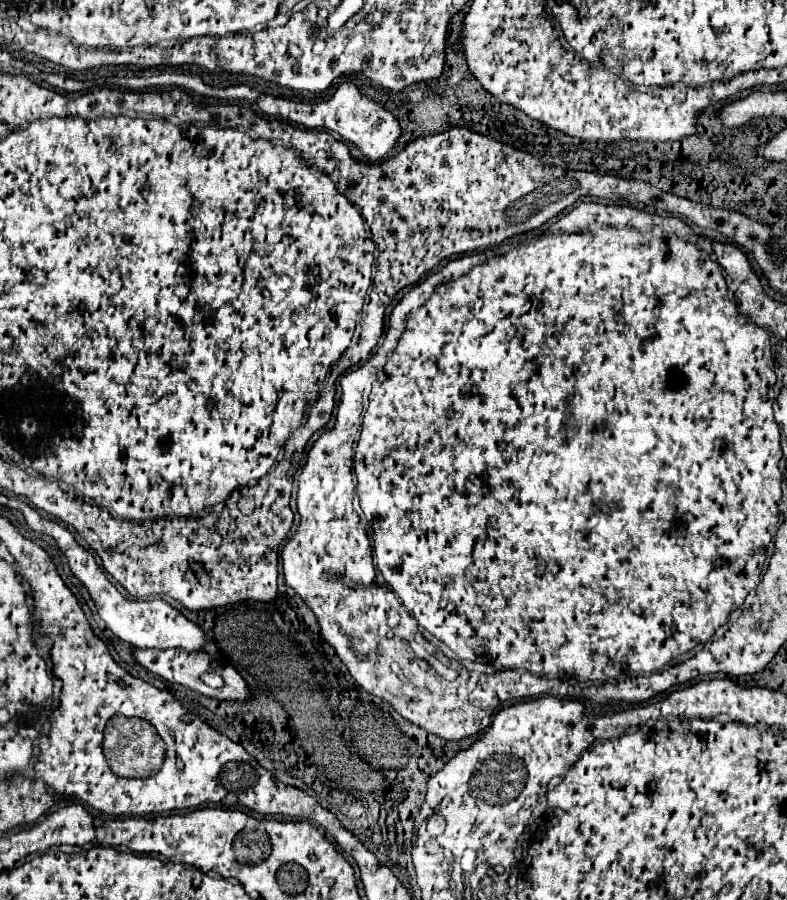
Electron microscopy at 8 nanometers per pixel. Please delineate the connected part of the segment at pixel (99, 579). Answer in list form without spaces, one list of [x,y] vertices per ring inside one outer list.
[[[14,501],[16,509],[24,515],[26,523],[38,531],[38,533],[44,533],[44,535],[50,535],[58,547],[62,549],[62,553],[68,557],[68,565],[72,569],[72,573],[88,587],[90,591],[90,597],[94,599],[96,607],[98,607],[98,613],[102,617],[102,621],[108,625],[108,629],[120,637],[122,641],[134,645],[134,647],[144,647],[144,649],[174,649],[174,647],[182,647],[184,651],[190,651],[190,653],[198,653],[198,651],[204,651],[206,647],[206,633],[204,629],[186,619],[176,607],[172,607],[170,603],[166,603],[164,599],[152,599],[152,601],[140,601],[140,599],[126,599],[120,595],[120,591],[108,581],[108,577],[100,571],[100,567],[96,565],[94,557],[82,547],[76,543],[76,539],[72,537],[72,533],[62,527],[60,523],[52,521],[52,519],[46,519],[42,517],[36,509],[32,509],[28,503],[24,501]]]

